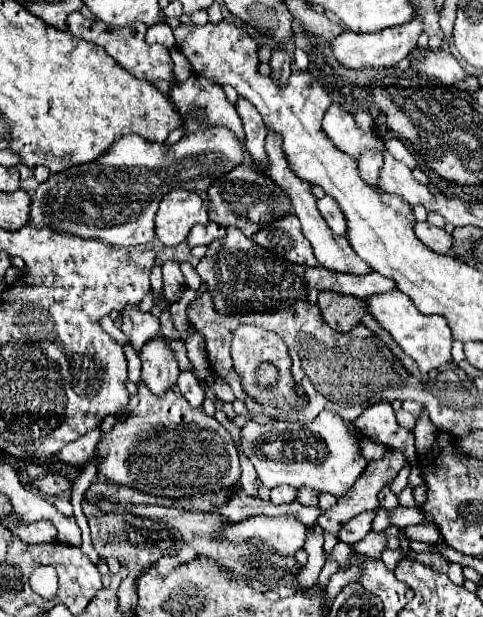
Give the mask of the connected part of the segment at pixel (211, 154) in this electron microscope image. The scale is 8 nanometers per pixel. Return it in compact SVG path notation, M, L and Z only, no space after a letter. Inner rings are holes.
M224 125L184 133L172 147L150 143L138 135L126 135L100 159L70 167L40 183L32 197L30 223L86 239L100 239L118 247L144 245L154 239L154 215L168 191L206 191L216 179L242 163L242 143Z

